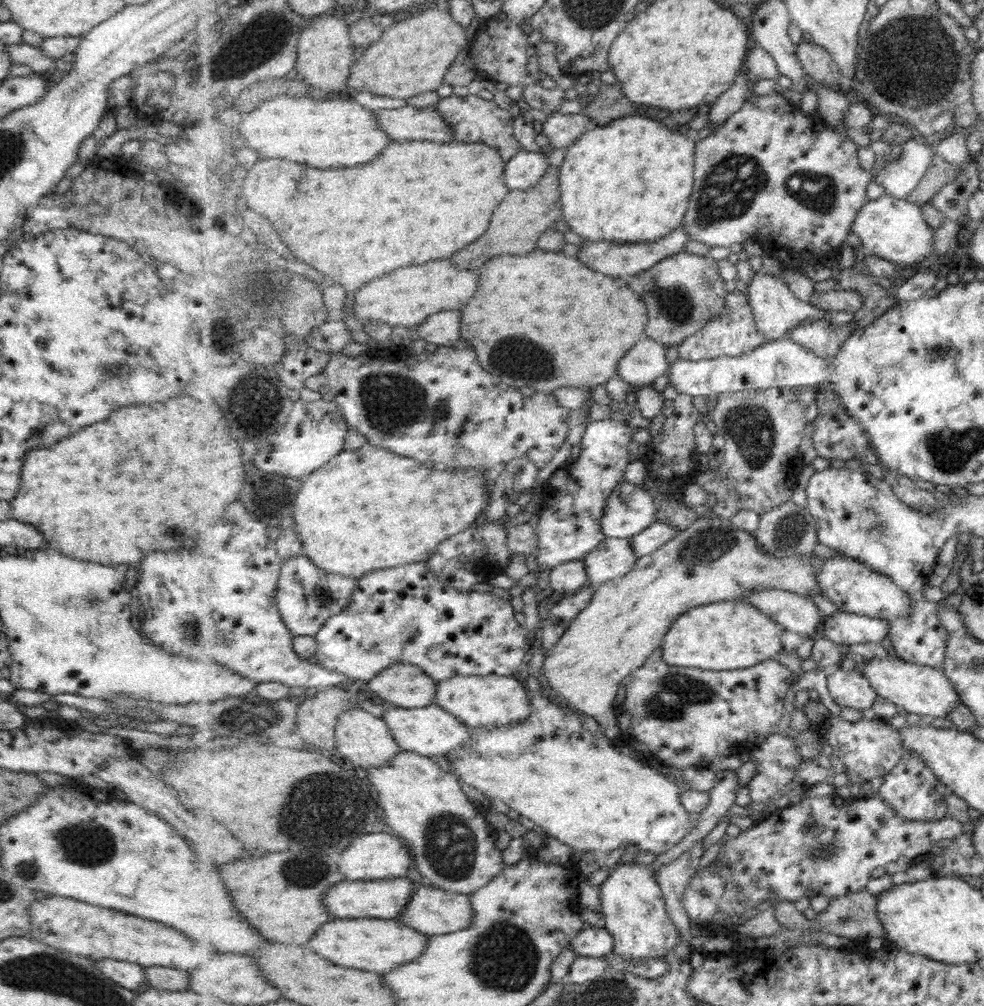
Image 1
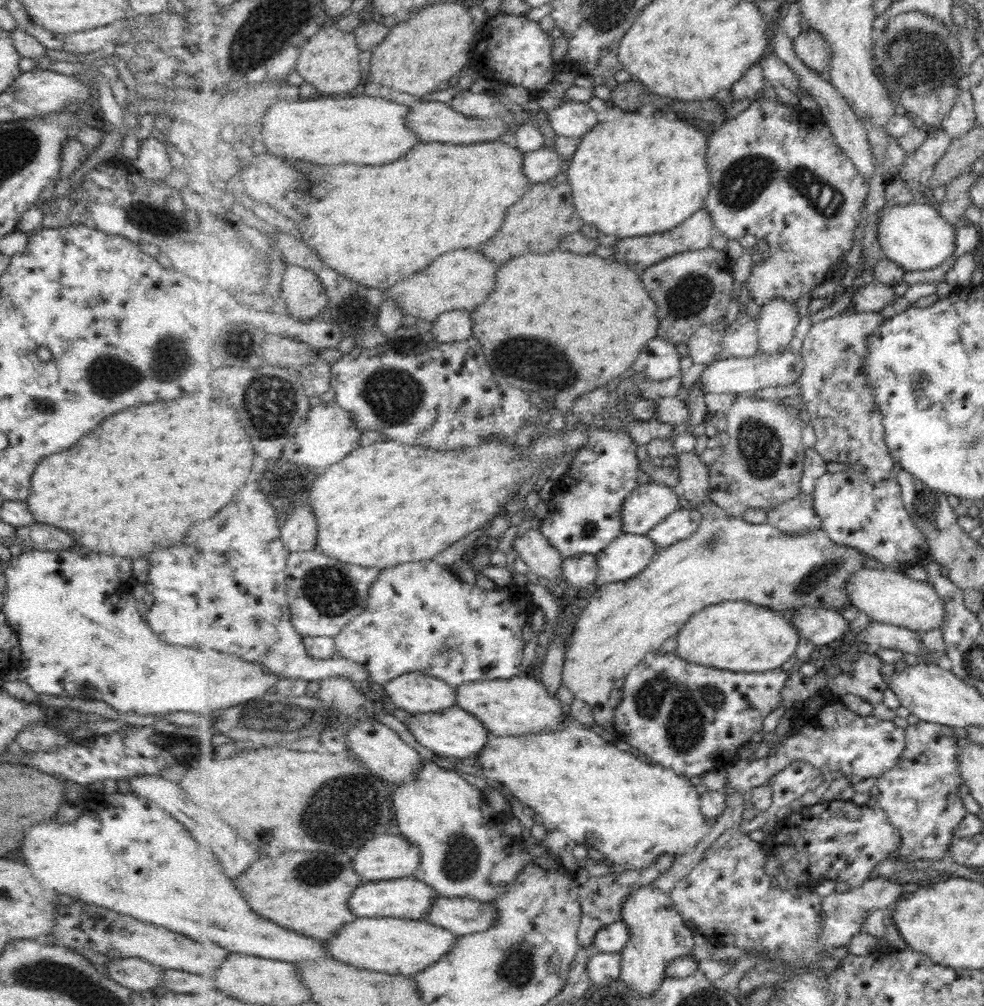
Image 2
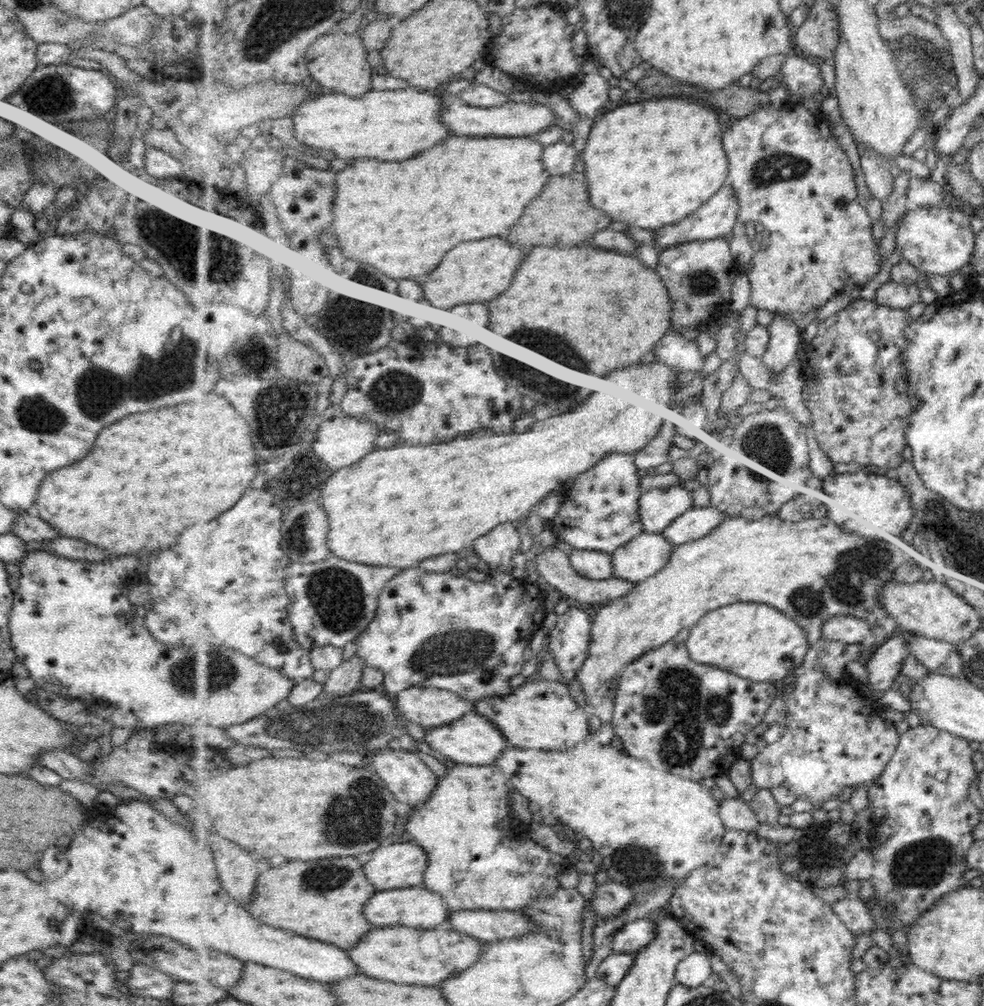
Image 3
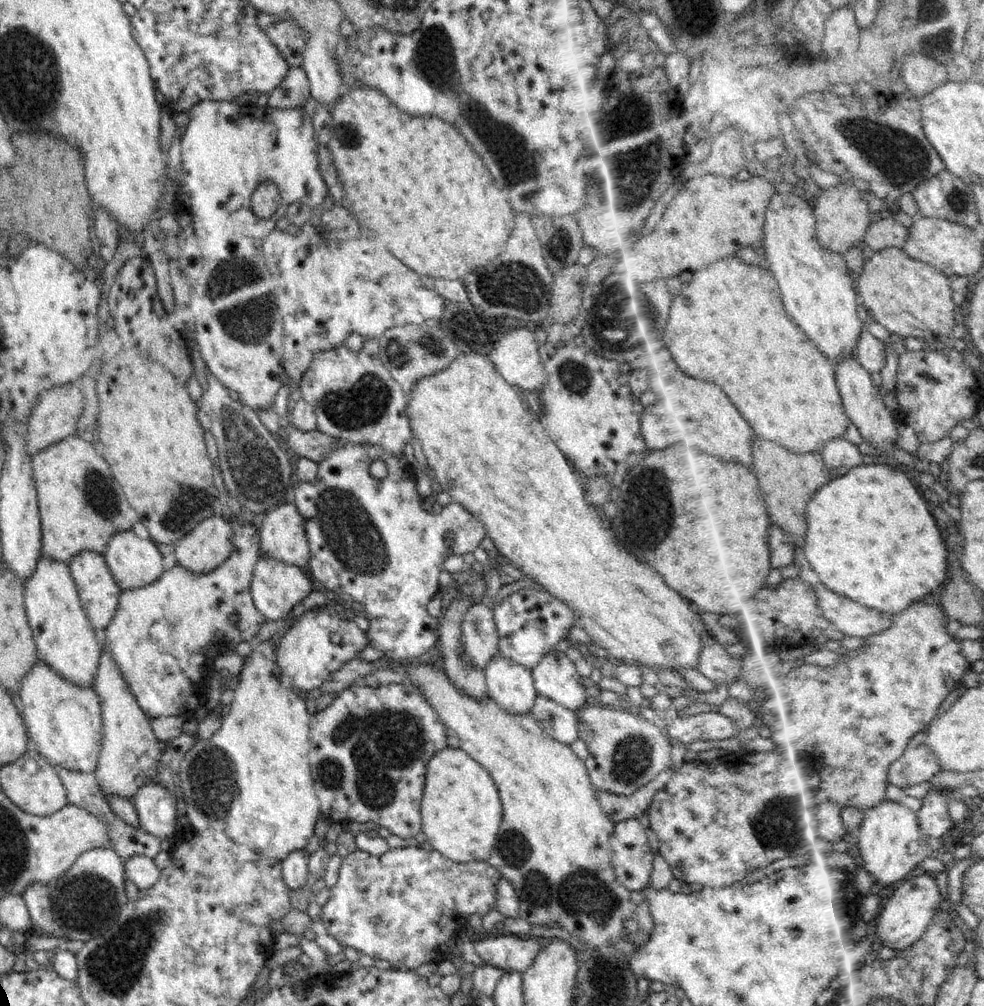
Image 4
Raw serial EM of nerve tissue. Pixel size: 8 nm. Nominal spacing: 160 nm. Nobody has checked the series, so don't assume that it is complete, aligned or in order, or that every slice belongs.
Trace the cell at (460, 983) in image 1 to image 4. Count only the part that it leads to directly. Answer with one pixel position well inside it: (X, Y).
(63, 721)

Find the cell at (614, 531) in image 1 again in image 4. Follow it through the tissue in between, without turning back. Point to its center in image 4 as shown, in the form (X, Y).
(556, 679)

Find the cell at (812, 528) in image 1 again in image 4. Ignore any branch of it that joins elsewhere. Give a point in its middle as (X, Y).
(619, 809)

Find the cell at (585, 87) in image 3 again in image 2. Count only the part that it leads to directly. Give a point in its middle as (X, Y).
(575, 119)

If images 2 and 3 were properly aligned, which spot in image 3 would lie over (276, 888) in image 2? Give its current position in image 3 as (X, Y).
(271, 898)

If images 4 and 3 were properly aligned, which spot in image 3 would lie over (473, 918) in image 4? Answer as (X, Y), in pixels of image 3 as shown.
(869, 669)

